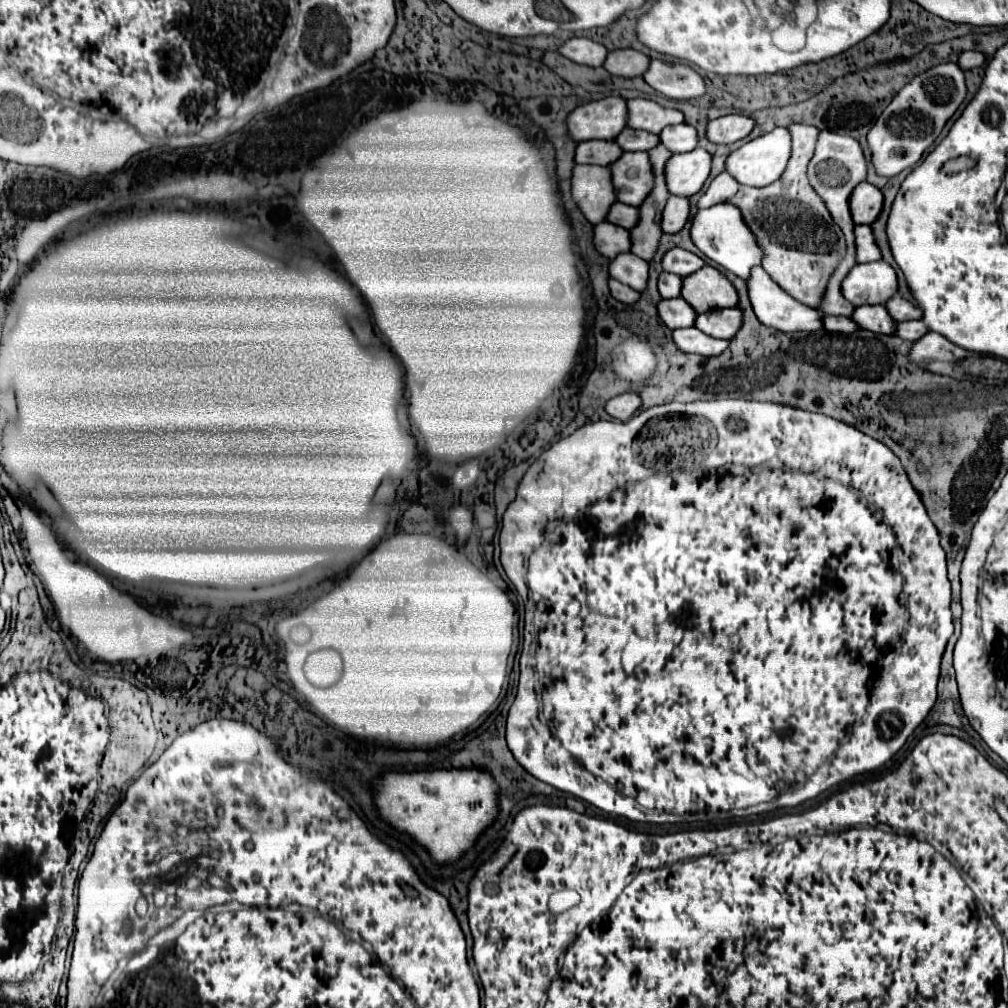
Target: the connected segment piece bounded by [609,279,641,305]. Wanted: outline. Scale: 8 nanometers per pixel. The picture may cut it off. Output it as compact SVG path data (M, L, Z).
M615 279L609 281L609 289L611 289L611 295L613 295L615 299L619 299L621 303L627 303L627 305L633 305L633 303L639 301L639 297L641 297L639 291L633 291L631 287L627 287L627 285L623 285L623 283L615 281Z

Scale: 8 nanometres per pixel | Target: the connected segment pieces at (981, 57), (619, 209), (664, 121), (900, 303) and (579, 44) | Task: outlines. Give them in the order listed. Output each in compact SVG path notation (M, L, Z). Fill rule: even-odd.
M965 51L959 57L959 65L961 69L973 69L973 67L981 67L987 61L987 55L981 51Z
M615 203L609 211L609 217L607 217L607 221L621 225L625 229L631 229L631 225L635 225L637 219L639 219L639 207L631 207L625 203Z
M631 99L629 107L629 127L643 129L649 133L661 133L669 125L685 121L685 115L677 109L665 109L651 99Z
M893 297L891 301L887 301L887 309L897 321L909 321L909 319L921 319L923 317L923 311L915 303L911 303L903 297Z
M575 37L571 41L567 41L561 49L561 55L565 55L567 59L575 61L575 63L583 63L589 67L601 67L605 57L607 57L607 47L601 43L595 43L587 37Z

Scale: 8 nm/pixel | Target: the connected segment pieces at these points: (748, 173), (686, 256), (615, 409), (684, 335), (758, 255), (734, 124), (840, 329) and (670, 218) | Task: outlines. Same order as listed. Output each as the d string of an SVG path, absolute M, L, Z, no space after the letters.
M777 127L753 141L745 143L737 151L733 151L727 159L727 171L743 185L767 187L767 185L779 181L779 177L783 175L783 169L787 167L789 157L791 157L791 133L787 127Z
M681 247L667 251L663 257L663 269L677 273L681 277L687 277L687 275L699 271L703 265L705 265L705 261L699 255L687 251L687 249L681 249Z
M637 393L617 395L611 401L607 401L607 405L605 405L607 413L619 421L631 419L639 407L641 407L641 397Z
M697 327L675 329L673 331L673 341L677 343L677 347L681 351L685 351L685 353L697 353L697 355L703 355L703 357L721 355L729 347L729 341L709 337L703 331L699 331Z
M721 203L709 209L701 209L693 219L691 237L693 237L693 243L701 249L701 253L717 261L727 271L739 275L741 279L747 279L751 275L751 269L761 265L763 261L763 251L755 241L755 233L747 229L747 221L743 221L743 215L739 213L739 209L735 209L735 205Z
M725 115L725 117L719 117L719 119L713 119L709 121L707 125L707 137L713 141L713 143L735 143L735 141L741 141L745 139L755 127L755 121L747 115Z
M827 315L823 319L825 323L825 329L827 331L833 331L833 333L853 333L859 329L859 325L855 321L851 321L849 317L833 317L833 315Z
M671 195L667 205L665 205L665 211L663 211L663 221L661 221L663 231L665 233L681 231L685 227L685 223L687 223L689 209L691 209L691 203L689 203L687 197Z

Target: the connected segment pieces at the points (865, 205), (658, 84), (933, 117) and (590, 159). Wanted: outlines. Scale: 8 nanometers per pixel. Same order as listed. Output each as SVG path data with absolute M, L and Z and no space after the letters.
M861 183L851 195L851 215L855 223L875 223L883 209L883 195L871 183Z
M653 59L643 79L669 99L695 99L707 93L705 77L687 63L669 63Z
M957 63L935 65L929 71L919 73L911 83L907 83L885 107L885 111L879 115L877 123L867 135L869 147L873 151L873 167L877 169L877 173L893 177L913 167L941 135L945 123L953 117L965 97L965 73L959 69Z
M583 141L577 145L575 161L589 165L613 165L623 155L615 141Z

